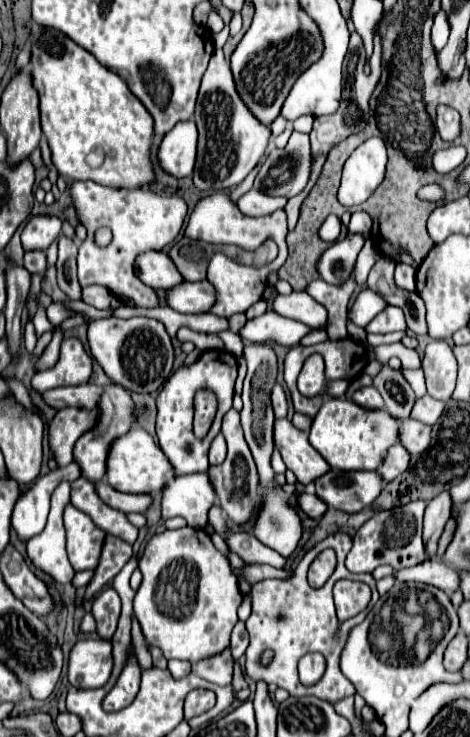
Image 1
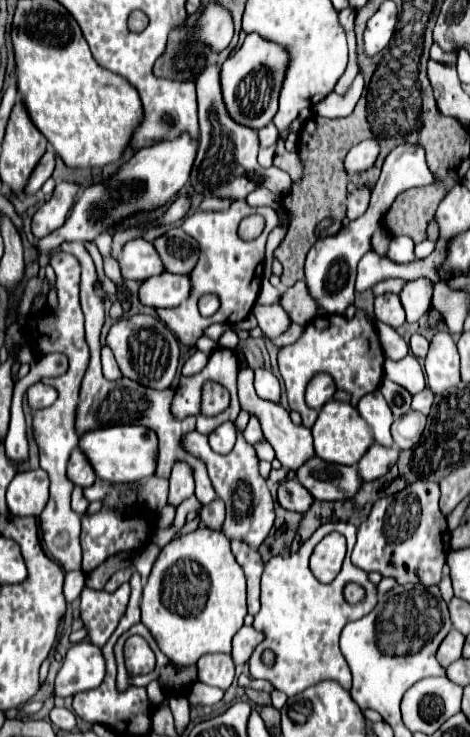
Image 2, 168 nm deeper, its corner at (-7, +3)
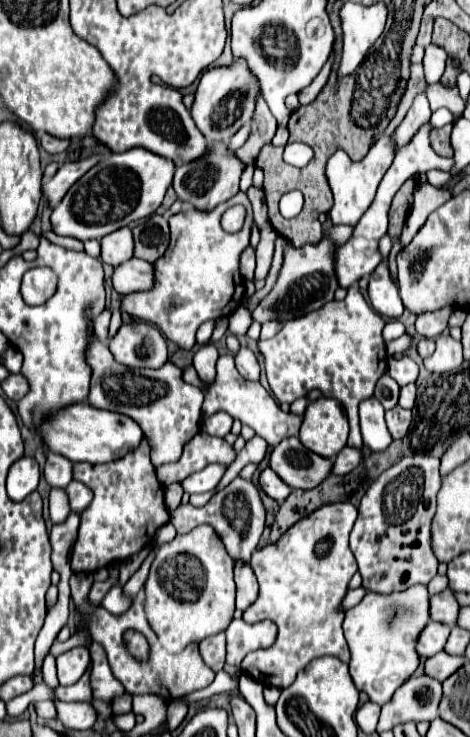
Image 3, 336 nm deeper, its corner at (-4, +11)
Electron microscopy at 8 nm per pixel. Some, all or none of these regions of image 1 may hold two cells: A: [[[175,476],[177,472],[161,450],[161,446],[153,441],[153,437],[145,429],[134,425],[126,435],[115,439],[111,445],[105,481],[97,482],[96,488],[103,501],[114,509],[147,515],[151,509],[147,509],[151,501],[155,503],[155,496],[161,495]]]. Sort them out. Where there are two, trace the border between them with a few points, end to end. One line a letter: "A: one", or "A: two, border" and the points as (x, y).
A: two, border (104, 482), (124, 493), (155, 495)

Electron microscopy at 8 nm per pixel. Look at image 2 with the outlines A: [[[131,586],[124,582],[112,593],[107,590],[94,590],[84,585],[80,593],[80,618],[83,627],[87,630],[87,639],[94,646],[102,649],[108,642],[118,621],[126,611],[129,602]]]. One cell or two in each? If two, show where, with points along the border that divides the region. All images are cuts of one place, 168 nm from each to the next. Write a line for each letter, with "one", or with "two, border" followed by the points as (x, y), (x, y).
A: one

